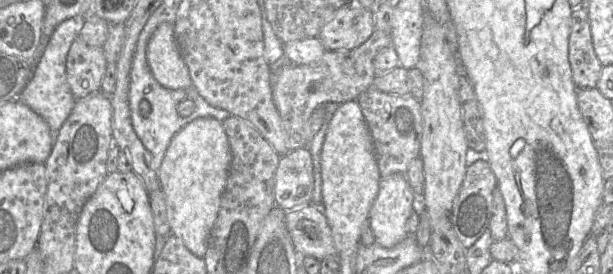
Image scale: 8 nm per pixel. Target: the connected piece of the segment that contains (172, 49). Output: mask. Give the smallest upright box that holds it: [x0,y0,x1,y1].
[146,24,192,89]

